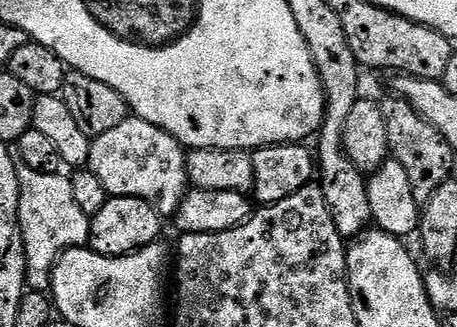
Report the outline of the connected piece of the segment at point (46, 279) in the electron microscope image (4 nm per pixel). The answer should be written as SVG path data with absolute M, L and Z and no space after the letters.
M18 164L19 207L17 208L17 226L21 228L21 242L25 248L25 284L32 292L44 293L52 286L53 268L57 260L68 249L85 247L89 244L89 217L75 203L71 192L69 177L64 172L44 173L31 171L31 167Z

